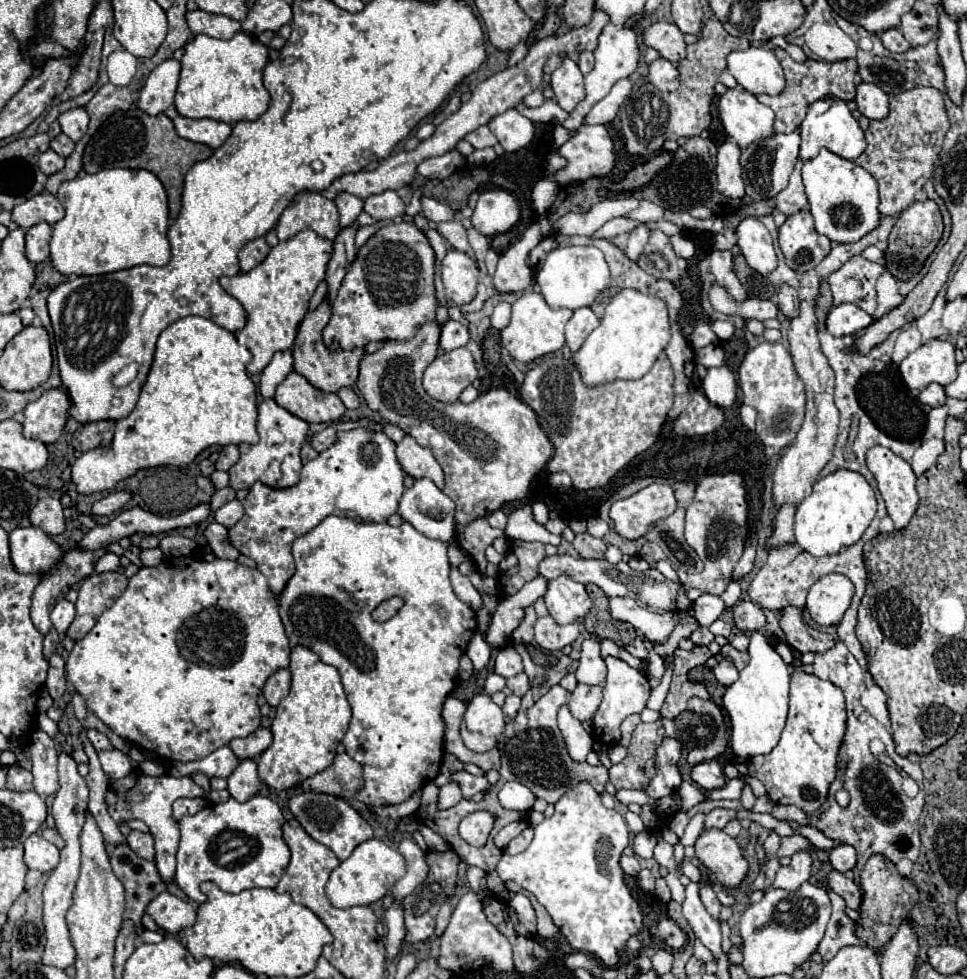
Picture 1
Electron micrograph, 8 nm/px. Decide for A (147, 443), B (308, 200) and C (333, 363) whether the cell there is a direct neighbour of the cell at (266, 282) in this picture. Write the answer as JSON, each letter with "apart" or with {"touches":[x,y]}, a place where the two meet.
{"A":{"touches":[251,354]},"B":{"touches":[306,230]},"C":{"touches":[297,330]}}

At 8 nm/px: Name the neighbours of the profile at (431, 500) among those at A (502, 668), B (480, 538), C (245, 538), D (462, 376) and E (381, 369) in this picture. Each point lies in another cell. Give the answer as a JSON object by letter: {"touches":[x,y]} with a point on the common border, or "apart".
{"A":"apart","B":{"touches":[456,534]},"C":{"touches":[399,499]},"D":"apart","E":{"touches":[454,503]}}

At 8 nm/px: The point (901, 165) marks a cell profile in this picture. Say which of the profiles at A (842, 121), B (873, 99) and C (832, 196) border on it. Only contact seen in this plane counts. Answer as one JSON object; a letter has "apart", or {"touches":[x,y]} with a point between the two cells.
{"A":{"touches":[865,147]},"B":{"touches":[888,111]},"C":{"touches":[875,182]}}

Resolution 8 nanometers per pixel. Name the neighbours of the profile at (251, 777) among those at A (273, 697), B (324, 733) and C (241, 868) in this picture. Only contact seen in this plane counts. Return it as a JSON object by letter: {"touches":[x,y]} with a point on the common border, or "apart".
{"A":"apart","B":{"touches":[258,773]},"C":{"touches":[244,800]}}

